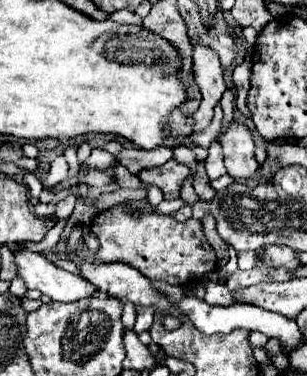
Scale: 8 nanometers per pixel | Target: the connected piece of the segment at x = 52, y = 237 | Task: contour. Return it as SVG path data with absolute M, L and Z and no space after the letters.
M61 219L61 221L57 221L55 223L55 227L45 235L45 239L43 241L39 241L39 243L23 243L21 247L27 247L29 251L51 251L55 245L57 245L57 241L59 241L59 237L61 237L61 231L65 229L65 225L67 225L69 221L67 219Z

